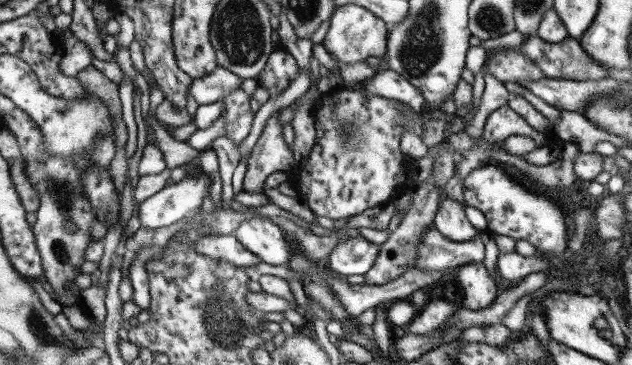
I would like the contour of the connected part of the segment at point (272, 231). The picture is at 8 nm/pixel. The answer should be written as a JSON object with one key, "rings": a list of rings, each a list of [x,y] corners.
{"rings":[[[255,217],[241,221],[232,235],[249,253],[259,258],[261,262],[269,265],[286,265],[290,258],[288,243],[283,241],[281,230],[277,226],[269,223],[265,217]]]}

